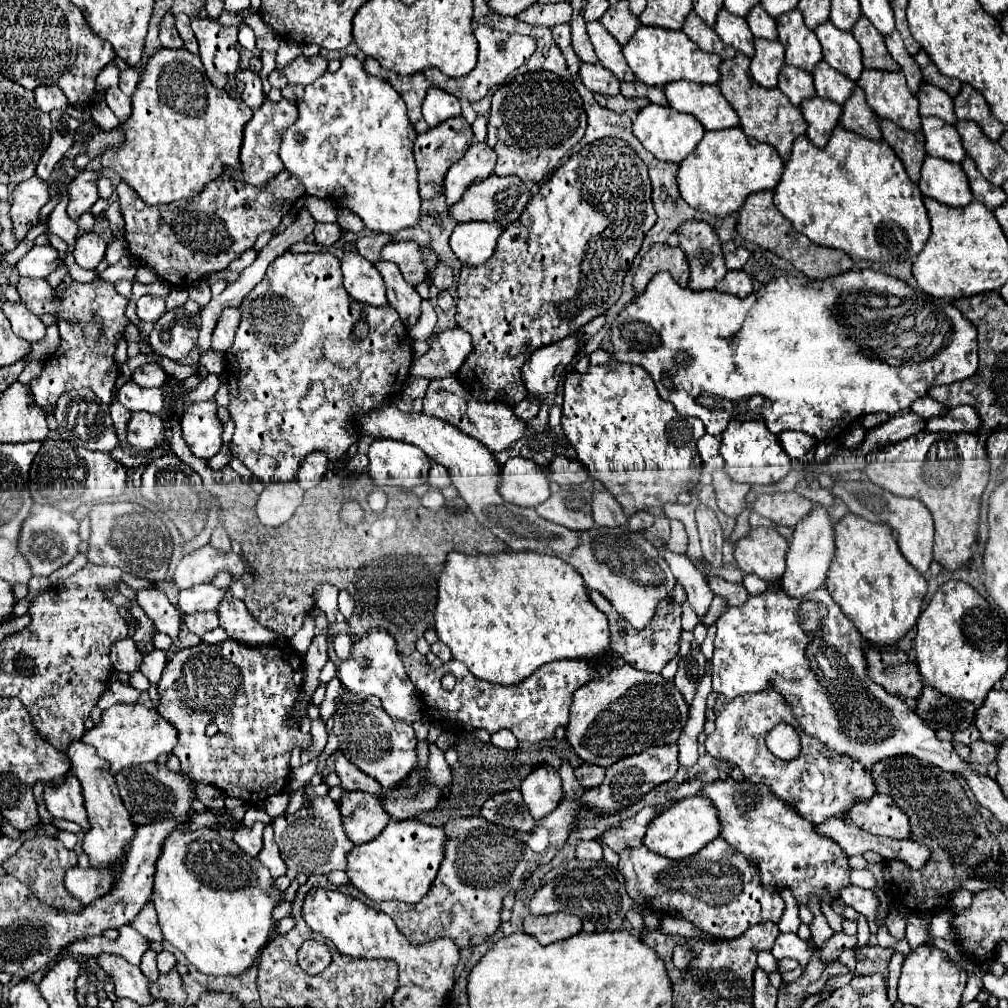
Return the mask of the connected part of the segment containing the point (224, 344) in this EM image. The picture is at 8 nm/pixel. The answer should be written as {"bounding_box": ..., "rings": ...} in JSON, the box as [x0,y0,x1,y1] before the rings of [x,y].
{"bounding_box":[211,308,241,352],"rings":[[[225,308],[217,326],[215,326],[211,348],[225,352],[233,344],[233,336],[235,336],[239,322],[241,322],[241,310],[239,308]]]}

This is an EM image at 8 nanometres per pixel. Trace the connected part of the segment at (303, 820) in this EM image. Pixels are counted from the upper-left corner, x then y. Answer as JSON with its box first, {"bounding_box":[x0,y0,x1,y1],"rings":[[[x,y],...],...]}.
{"bounding_box":[273,794,353,876],"rings":[[[327,794],[309,798],[295,814],[285,812],[283,816],[275,818],[273,828],[275,828],[275,842],[287,868],[303,872],[307,876],[329,874],[333,870],[347,868],[347,854],[351,852],[353,842],[349,842],[349,838],[343,832],[339,804],[333,802]]]}

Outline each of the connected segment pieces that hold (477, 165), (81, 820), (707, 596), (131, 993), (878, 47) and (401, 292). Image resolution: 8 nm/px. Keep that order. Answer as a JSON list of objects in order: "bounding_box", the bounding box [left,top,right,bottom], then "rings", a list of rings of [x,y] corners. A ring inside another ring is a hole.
[{"bounding_box":[443,142,497,206],"rings":[[[485,142],[471,144],[465,156],[459,162],[455,162],[445,176],[443,182],[445,202],[449,206],[455,204],[471,184],[477,184],[485,180],[489,174],[493,174],[495,162],[497,162],[497,154],[491,152],[491,148]]]},{"bounding_box":[43,772,89,830],"rings":[[[69,772],[65,776],[65,782],[61,786],[45,788],[43,798],[45,798],[45,806],[53,818],[75,822],[83,830],[89,828],[89,820],[87,820],[83,796],[81,796],[81,784],[73,772]]]},{"bounding_box":[655,542,713,624],"rings":[[[655,542],[655,548],[659,554],[669,562],[675,578],[681,582],[681,586],[687,592],[687,600],[693,606],[693,610],[699,616],[699,624],[703,624],[703,616],[707,614],[711,602],[713,602],[713,590],[709,588],[703,574],[687,560],[685,554],[675,554],[669,550],[663,550],[663,542]]]},{"bounding_box":[97,954,153,1006],"rings":[[[99,954],[97,964],[115,984],[117,998],[129,998],[141,1006],[153,1002],[153,996],[149,994],[149,980],[141,976],[139,966],[133,966],[125,958],[115,954]]]},{"bounding_box":[851,16,899,72],"rings":[[[859,16],[859,20],[851,28],[851,34],[855,36],[855,40],[861,46],[865,68],[887,70],[887,72],[899,70],[895,60],[889,56],[889,52],[885,48],[881,32],[877,32],[877,28],[873,28],[873,24],[869,24],[869,20],[865,16]]]},{"bounding_box":[377,262,421,328],"rings":[[[379,262],[377,268],[387,284],[389,306],[393,306],[397,310],[397,314],[401,316],[401,322],[407,328],[415,326],[415,322],[421,316],[421,298],[419,298],[417,290],[403,280],[399,268],[393,262]]]}]

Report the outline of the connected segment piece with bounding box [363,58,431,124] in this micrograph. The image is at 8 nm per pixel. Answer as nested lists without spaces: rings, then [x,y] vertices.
[[[367,58],[363,62],[363,66],[365,66],[365,72],[369,72],[373,76],[379,76],[379,78],[385,78],[401,94],[401,98],[407,104],[407,112],[409,112],[411,124],[421,120],[421,104],[423,104],[423,100],[427,96],[427,90],[431,88],[429,80],[425,80],[423,74],[401,76],[401,74],[395,74],[391,70],[381,68],[381,64],[377,60],[371,60],[371,58]]]

